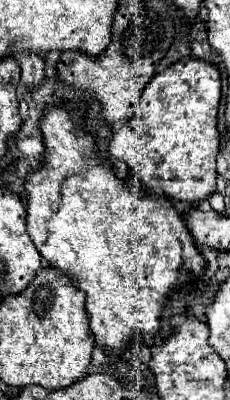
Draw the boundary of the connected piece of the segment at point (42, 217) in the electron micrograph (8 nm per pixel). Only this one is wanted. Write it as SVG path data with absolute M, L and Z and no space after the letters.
M46 106L40 118L40 130L46 146L44 164L30 172L24 182L28 192L28 234L42 258L72 276L72 282L86 292L86 314L96 344L104 346L106 352L126 350L136 330L158 332L164 296L168 296L178 282L200 276L206 262L172 202L166 196L152 198L146 192L132 192L130 184L120 180L114 168L100 160L94 134L84 130L80 118L74 118L60 106Z

